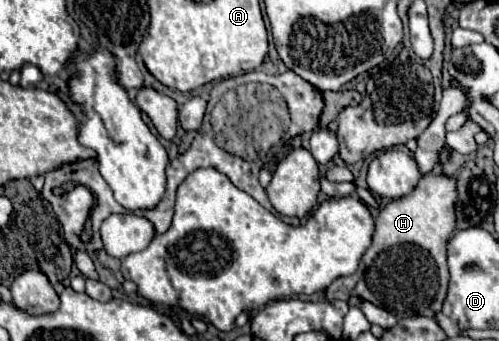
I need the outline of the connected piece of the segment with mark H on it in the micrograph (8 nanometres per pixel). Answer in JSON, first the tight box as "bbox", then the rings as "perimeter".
{"bbox":[325,169,455,319],"perimeter":[[[435,169],[419,181],[411,195],[385,205],[375,219],[373,243],[365,251],[359,269],[353,275],[335,279],[325,289],[325,299],[347,301],[351,295],[359,295],[399,319],[407,317],[407,309],[409,313],[435,317],[449,285],[447,241],[455,229],[455,199],[455,181]]]}

